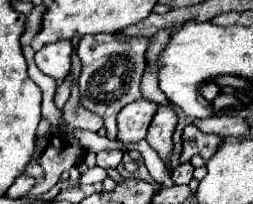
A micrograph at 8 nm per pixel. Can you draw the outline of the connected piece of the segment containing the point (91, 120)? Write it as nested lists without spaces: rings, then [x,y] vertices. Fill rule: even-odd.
[[[73,85],[71,89],[71,97],[63,107],[63,117],[69,123],[69,127],[79,127],[79,129],[89,129],[89,131],[99,131],[103,127],[103,121],[99,119],[99,115],[87,111],[85,107],[81,107],[79,103],[79,91]]]

